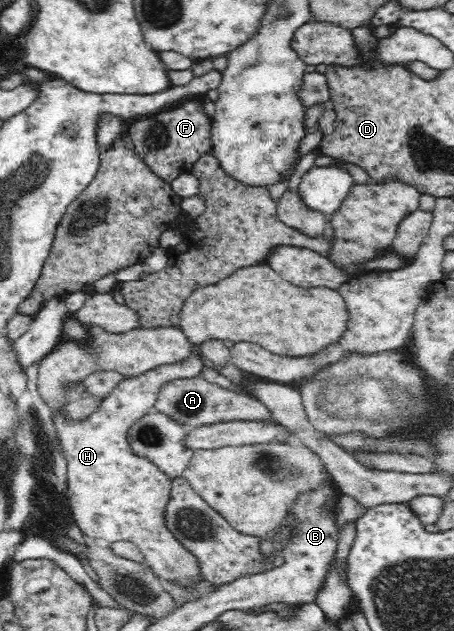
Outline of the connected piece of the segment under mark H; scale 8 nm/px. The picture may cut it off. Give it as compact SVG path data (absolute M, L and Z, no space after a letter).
M197 350L183 363L167 364L149 370L145 374L123 379L102 401L85 420L70 420L66 416L66 407L53 410L53 420L57 426L57 438L61 453L67 460L67 496L71 505L74 522L79 526L84 535L91 538L103 538L110 543L120 540L132 542L144 554L144 563L152 568L163 583L178 582L182 586L189 586L201 580L201 569L195 555L187 551L165 525L165 510L171 495L171 480L165 475L152 460L137 456L129 447L127 432L141 416L153 410L160 388L170 380L183 377L197 377L203 370L203 356Z

